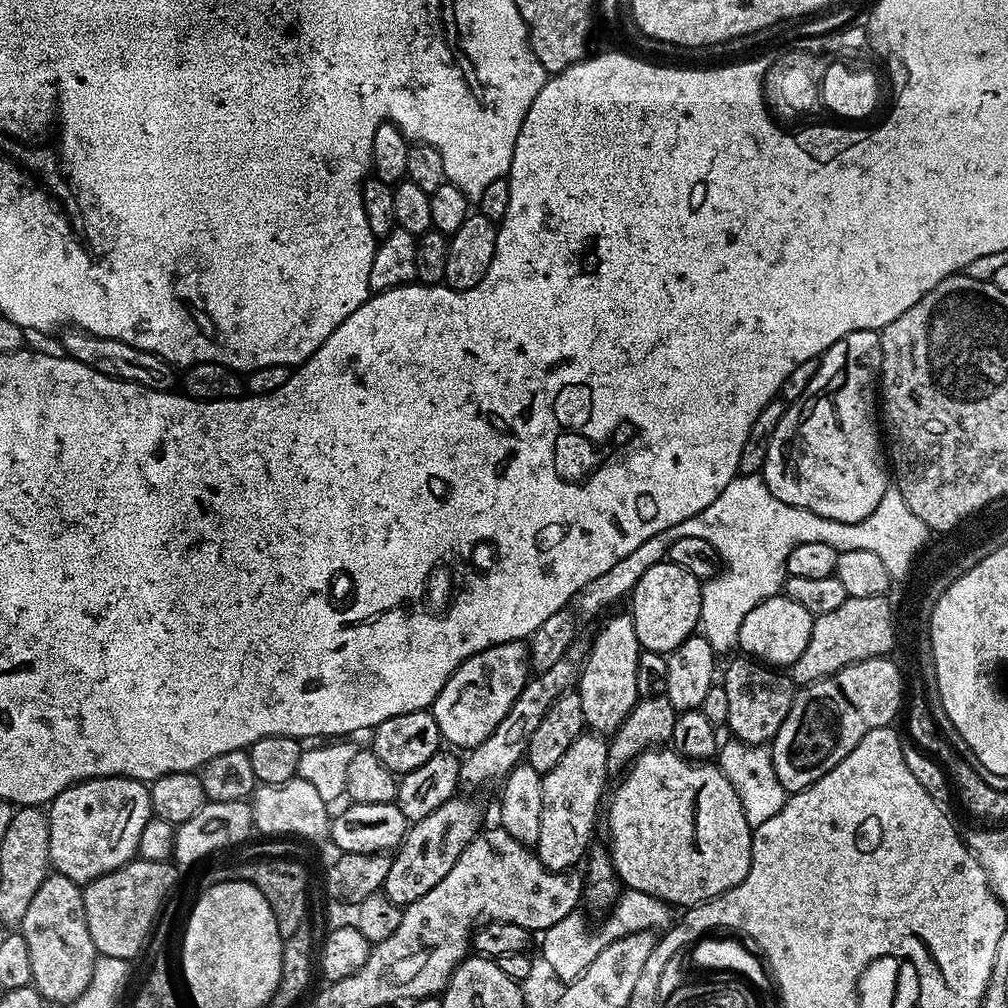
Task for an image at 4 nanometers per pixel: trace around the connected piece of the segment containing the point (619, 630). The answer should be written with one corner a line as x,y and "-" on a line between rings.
631,615
612,616
590,640
588,655
580,670
578,691
582,698
585,725
593,733
617,732
640,696
638,690
638,658
641,654
638,634
634,634

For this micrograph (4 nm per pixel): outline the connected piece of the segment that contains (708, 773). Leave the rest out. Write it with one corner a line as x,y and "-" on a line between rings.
657,746
651,750
641,752
628,765
623,775
617,779
621,780
617,782
616,789
614,789
614,784
606,800
606,812
608,808
608,841
606,841
606,847
612,857
612,865
619,883
625,889
641,892
642,894
650,894
654,898
664,900
669,906
677,906
676,904
684,904
683,906
705,904
707,900
712,900
714,897
722,895
726,890
738,886
738,882
742,882
742,878
746,878
752,861
752,834
754,828
753,825
746,822
746,814
742,810
742,802
738,798
734,786
725,778
724,772
719,766
712,762
690,760
681,756
675,750
667,752
668,750
667,747

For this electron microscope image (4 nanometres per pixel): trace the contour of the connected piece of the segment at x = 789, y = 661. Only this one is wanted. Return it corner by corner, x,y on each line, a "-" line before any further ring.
779,594
766,598
743,619
737,640
739,651
765,666
790,666
802,658
802,650
806,650
810,642
813,619
806,606
794,602
789,596

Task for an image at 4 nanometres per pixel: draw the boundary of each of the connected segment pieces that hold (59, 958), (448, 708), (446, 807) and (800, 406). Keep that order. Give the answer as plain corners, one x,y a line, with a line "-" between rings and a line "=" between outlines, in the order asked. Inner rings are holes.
49,874
42,886
38,886
38,894
34,894
18,928
24,933
26,947
30,949
30,970
36,991
45,1001
52,1003
53,1000
60,1006
77,1000
90,984
98,955
94,938
90,938
90,930
86,926
81,885
65,876
=
522,640
495,644
474,654
469,660
463,660
458,666
458,670
454,670
454,674
446,682
446,686
442,686
442,694
438,694
438,698
430,709
432,716
438,722
441,737
447,743
449,740
453,744
449,745
456,750
461,750
460,748
471,750
482,742
486,742
486,738
490,738
490,734
494,734
494,726
498,726
498,722
502,722
502,718
506,718
506,714
510,712
510,706
514,706
518,694
522,694
524,685
528,683
529,679
529,645
=
460,799
446,801
442,806
438,806
438,810
434,810
434,814
415,821
409,827
404,841
395,849
390,874
386,874
382,889
390,902
407,906
418,902
422,894
434,890
434,886
438,886
438,882
442,882
442,878
450,874
462,850
466,850
469,842
481,831
479,806
472,800
=
854,330
846,334
846,338
838,338
834,346
825,350
824,355
819,357
810,386
806,386
801,396
785,407
774,434
768,440
762,475
771,494
790,506
813,511
834,522
862,522
862,518
874,514
874,506
882,502
882,494
886,494
890,487
890,464
878,423
881,366
879,331

